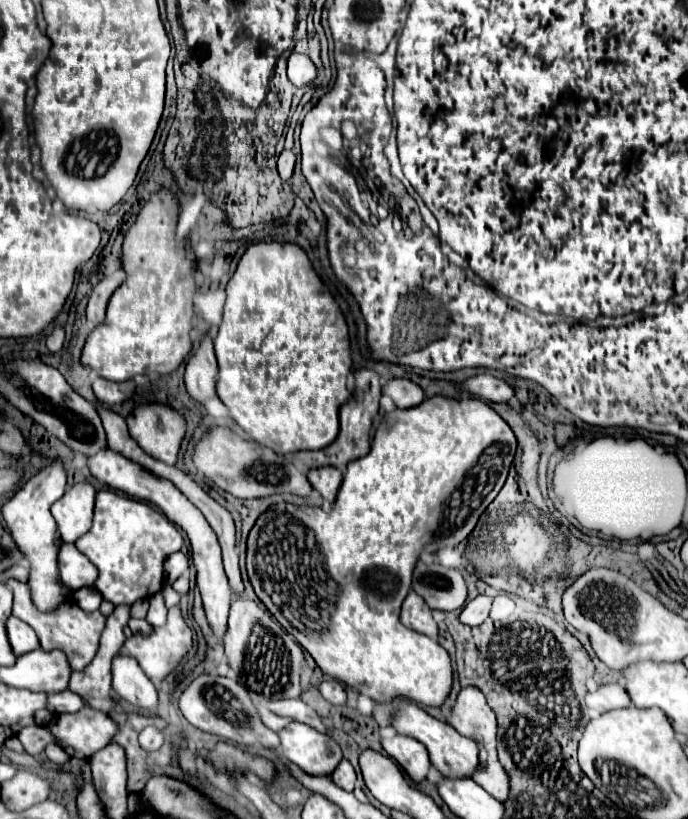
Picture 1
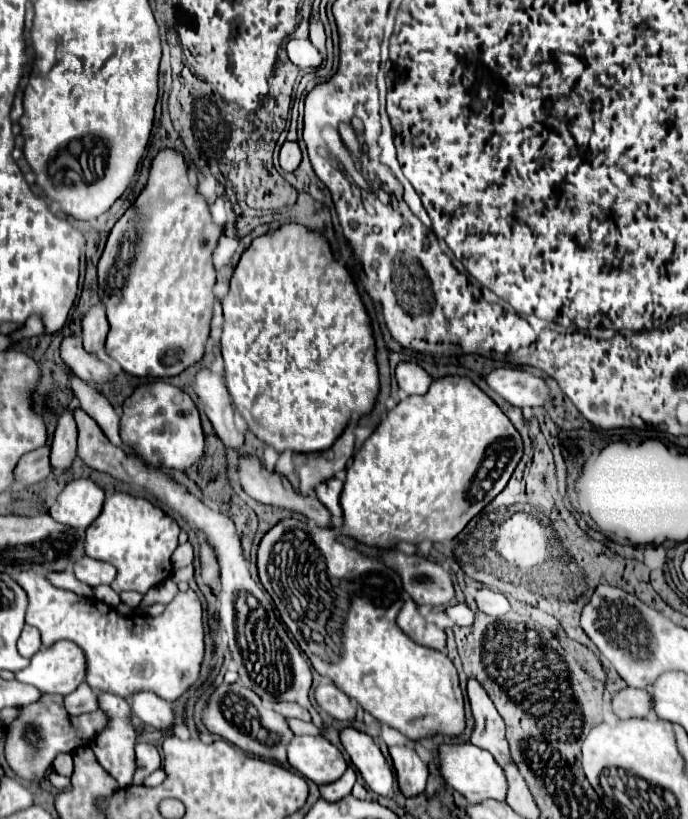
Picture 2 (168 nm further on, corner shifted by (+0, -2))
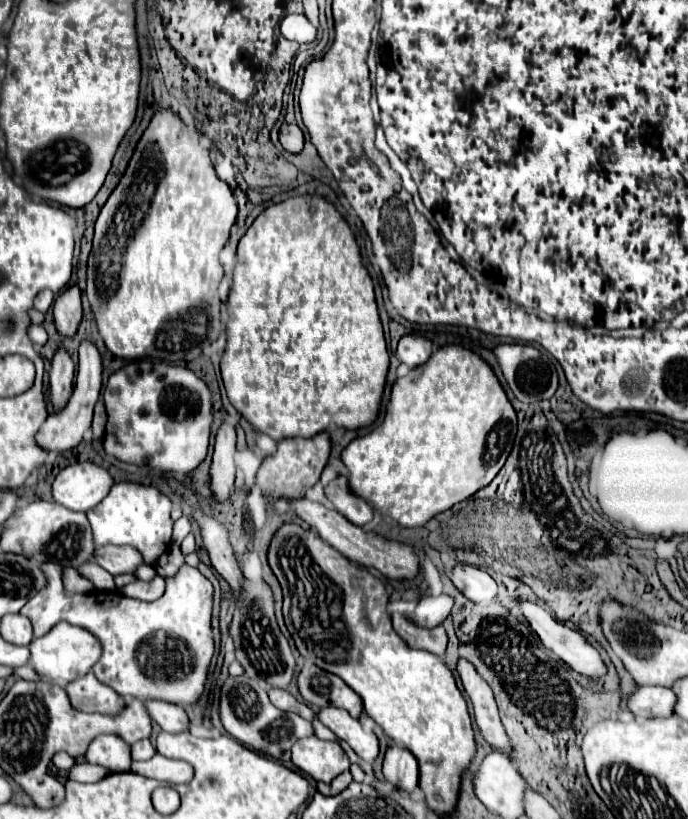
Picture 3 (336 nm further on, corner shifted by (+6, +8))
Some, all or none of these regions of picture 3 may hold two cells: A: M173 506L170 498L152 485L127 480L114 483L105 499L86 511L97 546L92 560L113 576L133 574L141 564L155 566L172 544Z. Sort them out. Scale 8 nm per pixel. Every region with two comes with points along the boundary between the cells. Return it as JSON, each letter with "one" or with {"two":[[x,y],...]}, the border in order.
{"A":{"two":[[97,547],[108,544],[130,545],[140,555],[143,563]]}}

